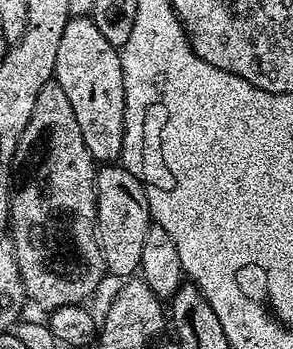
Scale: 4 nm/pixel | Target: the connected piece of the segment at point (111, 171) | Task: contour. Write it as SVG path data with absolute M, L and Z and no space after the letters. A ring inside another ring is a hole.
M105 164L97 172L97 239L101 242L101 251L106 271L117 280L128 280L140 271L143 260L143 240L147 236L151 219L147 192L141 181L131 172L127 172L120 164Z

